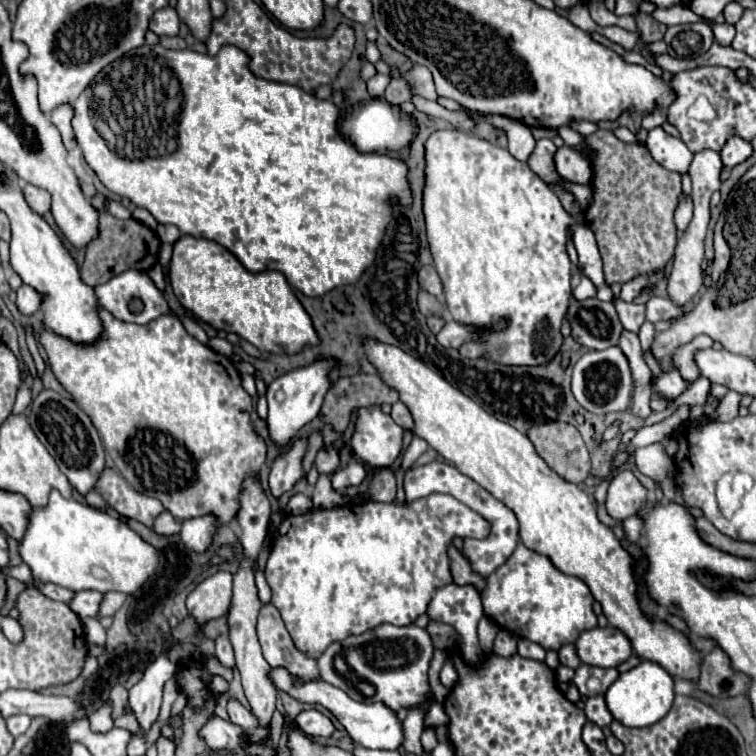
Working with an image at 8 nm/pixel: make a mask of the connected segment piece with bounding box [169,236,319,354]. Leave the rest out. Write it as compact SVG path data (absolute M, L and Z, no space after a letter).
M181 236L173 244L169 282L177 300L209 326L233 332L261 352L295 354L305 344L317 344L311 318L295 298L281 272L249 272L221 244L195 236Z

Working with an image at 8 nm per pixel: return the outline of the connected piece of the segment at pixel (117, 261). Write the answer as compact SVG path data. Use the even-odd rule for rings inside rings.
M99 212L99 234L85 248L85 262L81 266L81 278L89 286L99 286L131 268L149 270L157 262L159 244L161 242L157 238L157 234L151 228L147 228L145 224L137 222L135 218L119 220L107 212Z

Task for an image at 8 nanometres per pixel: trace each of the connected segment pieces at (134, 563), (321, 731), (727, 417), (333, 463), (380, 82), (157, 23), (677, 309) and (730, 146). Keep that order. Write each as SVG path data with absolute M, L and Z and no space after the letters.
M57 490L51 492L45 508L33 508L19 550L39 582L53 582L73 592L97 590L105 594L117 590L135 594L159 566L157 548L131 530L127 522L73 498L67 500Z
M315 708L299 712L293 718L293 722L295 722L295 726L299 730L303 730L307 736L313 736L313 738L329 738L333 734L333 730L335 730L333 722Z
M727 392L713 414L709 414L707 418L715 420L715 422L731 422L735 416L737 416L737 410L739 410L739 400L741 400L741 394L737 392Z
M317 452L317 458L315 458L315 466L319 470L319 474L333 474L337 468L339 468L339 456L335 452Z
M375 74L373 78L369 78L367 80L367 90L369 90L371 98L381 98L385 88L387 88L387 84L389 84L389 80L391 78L387 74Z
M173 8L157 10L149 22L149 30L153 30L157 36L177 36L179 26L181 26L181 22Z
M653 296L647 302L647 320L655 322L677 322L677 318L685 316L685 306L673 306L671 298Z
M729 138L729 142L725 142L721 150L721 160L727 168L733 168L747 160L751 154L753 154L751 142L745 142L745 138Z

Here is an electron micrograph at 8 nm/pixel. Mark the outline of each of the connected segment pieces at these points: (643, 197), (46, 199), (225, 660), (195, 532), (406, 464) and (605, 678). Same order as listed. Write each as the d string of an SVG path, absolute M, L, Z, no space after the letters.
M609 130L583 138L583 150L593 168L593 200L585 210L603 258L605 284L625 284L637 274L663 268L675 254L675 210L681 196L681 176L667 172L649 154L645 144L629 144Z
M25 184L23 190L25 190L25 200L27 200L27 204L31 206L33 212L43 216L45 212L51 210L51 194L47 190L37 188L33 184Z
M221 634L215 638L215 656L221 660L223 666L235 666L233 646L229 646L229 636Z
M201 516L201 518L193 518L193 520L185 520L183 528L181 528L181 540L187 548L191 548L195 552L203 552L211 542L213 528L215 528L213 516Z
M413 432L413 440L411 440L411 444L403 450L403 462L401 462L401 466L403 466L405 470L409 470L411 464L413 464L413 462L415 462L427 448L429 448L427 442L425 442L423 438L417 438L415 432Z
M581 664L575 670L573 684L579 688L583 696L597 696L605 694L605 690L617 680L619 672L615 668L597 668L589 664Z

